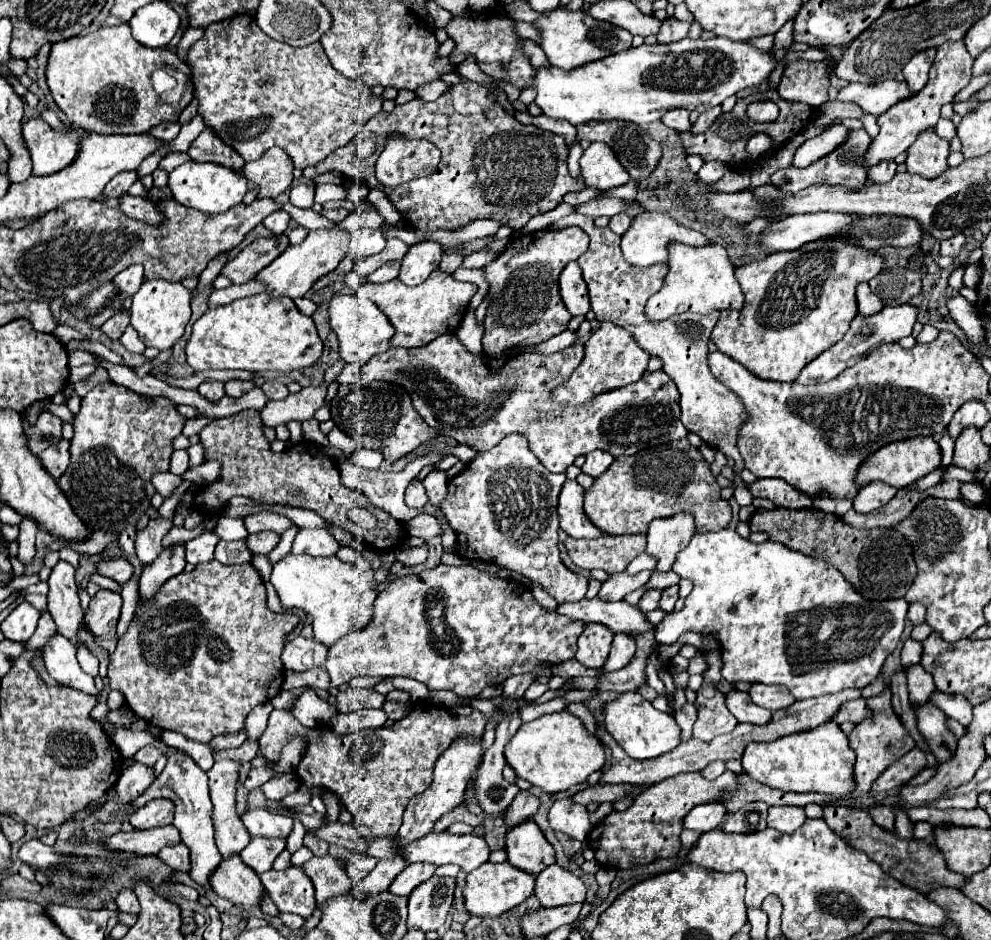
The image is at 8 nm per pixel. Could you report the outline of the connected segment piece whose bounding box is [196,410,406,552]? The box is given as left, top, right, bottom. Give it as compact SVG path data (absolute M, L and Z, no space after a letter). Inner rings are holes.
M244 410L232 416L214 420L200 432L200 442L204 446L208 460L222 462L220 478L196 494L196 506L204 510L206 514L218 514L232 496L246 496L262 504L286 504L286 506L298 506L298 508L312 510L318 516L322 516L326 522L332 522L340 528L350 530L356 538L368 542L378 552L396 550L406 542L404 538L406 526L402 522L396 522L388 512L376 508L366 498L364 492L348 488L340 480L336 462L328 458L326 454L322 454L322 450L316 444L302 442L302 446L294 444L278 454L270 452L268 440L262 434L260 412L256 410ZM290 496L304 496L304 498L290 498ZM356 506L362 506L370 510L372 514L376 514L378 518L376 530L364 530L348 518L348 512Z

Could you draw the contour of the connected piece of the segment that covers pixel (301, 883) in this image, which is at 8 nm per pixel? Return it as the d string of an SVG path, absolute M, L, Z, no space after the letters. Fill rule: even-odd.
M290 866L288 870L282 872L268 870L260 876L260 880L280 912L292 912L302 918L312 916L316 900L312 882L304 874L304 868Z

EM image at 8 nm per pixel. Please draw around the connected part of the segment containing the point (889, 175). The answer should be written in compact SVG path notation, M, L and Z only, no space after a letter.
M890 160L890 162L878 164L876 168L870 168L868 170L868 180L874 182L874 184L886 184L894 178L894 174L896 174L896 164Z

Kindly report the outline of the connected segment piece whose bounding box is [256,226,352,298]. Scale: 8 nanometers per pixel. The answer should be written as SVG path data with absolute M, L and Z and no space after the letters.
M340 226L314 230L306 236L302 244L288 246L276 262L272 262L268 268L264 268L264 272L260 272L260 276L256 276L256 280L268 284L268 292L276 296L288 296L288 298L304 296L318 278L332 272L340 264L340 260L348 252L350 238L352 234L348 230L342 230Z

